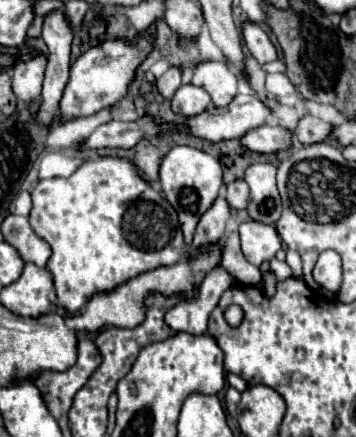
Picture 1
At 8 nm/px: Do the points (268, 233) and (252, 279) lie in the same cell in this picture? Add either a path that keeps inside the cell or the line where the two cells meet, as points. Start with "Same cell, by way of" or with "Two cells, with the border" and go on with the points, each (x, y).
Two cells, with the border (237, 228), (239, 230), (241, 250), (244, 254), (244, 257), (250, 263), (252, 263), (252, 265), (255, 265), (256, 267), (260, 268)

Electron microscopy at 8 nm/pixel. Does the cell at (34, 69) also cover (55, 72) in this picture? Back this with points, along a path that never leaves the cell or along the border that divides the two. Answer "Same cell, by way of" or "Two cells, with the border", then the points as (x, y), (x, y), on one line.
Two cells, with the border (40, 102), (41, 92), (43, 89), (43, 80), (45, 77), (45, 70), (47, 67), (47, 56), (45, 53)

